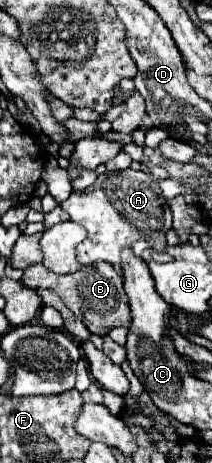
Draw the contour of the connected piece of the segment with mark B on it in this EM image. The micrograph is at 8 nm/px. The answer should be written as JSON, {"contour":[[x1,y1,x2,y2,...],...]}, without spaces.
{"contour":[[108,262,82,266,78,272,72,274,54,274,52,270,46,270,44,264,34,264,24,270,22,284,28,288,54,290,92,334,106,336,108,330,116,326,124,326,124,328,130,326,130,308,128,308,128,296,122,286,122,278,114,272,112,264]]}

